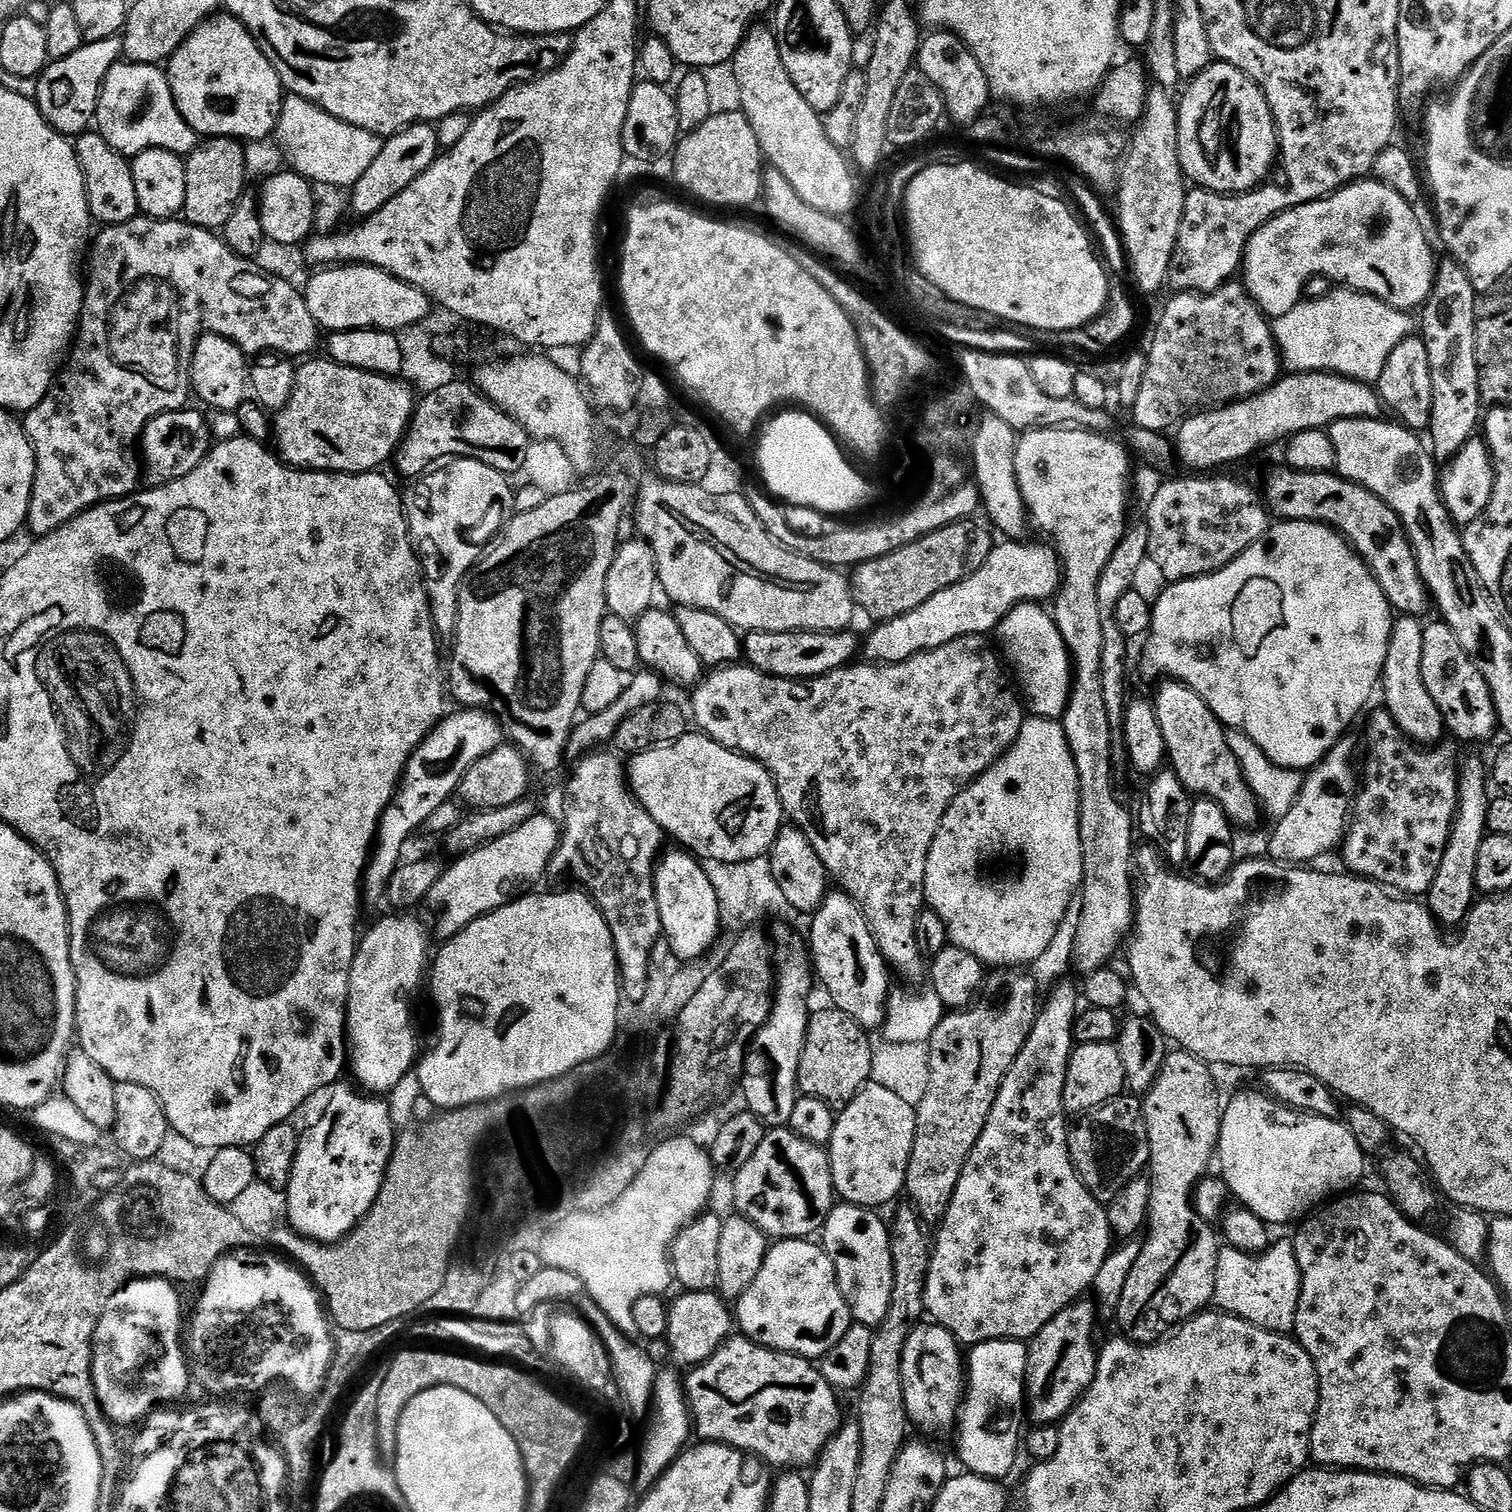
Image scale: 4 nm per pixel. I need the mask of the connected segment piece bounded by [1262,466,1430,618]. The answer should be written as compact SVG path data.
M1280 466L1269 478L1268 489L1263 489L1262 495L1269 513L1277 521L1318 522L1340 533L1364 559L1372 577L1382 586L1382 594L1386 594L1393 613L1420 618L1430 608L1428 587L1418 570L1412 543L1398 514L1394 514L1378 494L1350 482L1335 471L1299 472L1296 468Z

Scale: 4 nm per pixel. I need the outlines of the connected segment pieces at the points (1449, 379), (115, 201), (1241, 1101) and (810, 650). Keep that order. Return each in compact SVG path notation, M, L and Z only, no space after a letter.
M1444 258L1444 261L1436 264L1432 293L1422 306L1424 317L1419 317L1418 332L1430 358L1432 383L1432 417L1426 436L1433 457L1440 462L1447 462L1456 456L1458 450L1462 450L1462 446L1466 446L1466 442L1477 435L1482 424L1479 364L1475 346L1477 299L1476 287L1457 260Z
M89 130L83 136L75 137L76 157L82 166L82 174L86 182L86 194L93 221L97 225L107 226L130 222L140 212L138 194L134 191L134 174L129 157L118 154L102 138L99 132Z
M1257 1090L1257 1092L1240 1092L1229 1104L1227 1101L1227 1103L1223 1105L1222 1115L1220 1117L1218 1157L1222 1162L1221 1177L1224 1183L1228 1185L1229 1193L1231 1193L1235 1199L1237 1196L1237 1198L1241 1200L1239 1203L1243 1205L1245 1209L1248 1209L1254 1214L1258 1214L1258 1218L1262 1218L1264 1223L1269 1226L1292 1223L1292 1225L1295 1225L1297 1222L1303 1221L1313 1210L1319 1209L1329 1198L1355 1189L1357 1187L1355 1184L1364 1176L1364 1160L1366 1160L1366 1154L1358 1146L1358 1142L1354 1142L1354 1134L1348 1128L1347 1123L1341 1122L1340 1120L1322 1118L1321 1116L1311 1116L1308 1112L1296 1112L1294 1109L1285 1106L1285 1104L1280 1104L1277 1100L1273 1100L1271 1096L1260 1090Z
M855 631L842 632L750 632L742 640L742 656L751 667L765 672L768 676L781 676L784 680L812 680L816 676L825 676L834 670L853 663L858 652L858 636Z

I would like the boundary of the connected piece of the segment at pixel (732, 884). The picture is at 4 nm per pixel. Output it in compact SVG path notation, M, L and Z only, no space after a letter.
M765 856L740 863L717 862L714 859L701 861L706 878L718 897L721 925L738 932L757 925L768 914L778 914L788 908L786 896L774 878L771 859Z

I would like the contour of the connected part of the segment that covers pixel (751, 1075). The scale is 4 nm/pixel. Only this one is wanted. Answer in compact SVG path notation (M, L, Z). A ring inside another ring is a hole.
M778 925L770 932L770 943L774 949L776 1001L768 1021L756 1032L752 1052L747 1053L742 1083L747 1111L753 1112L769 1129L774 1129L791 1125L798 1099L796 1079L808 1033L808 995L812 992L812 980L814 984L814 965L805 937L803 940L794 929Z

